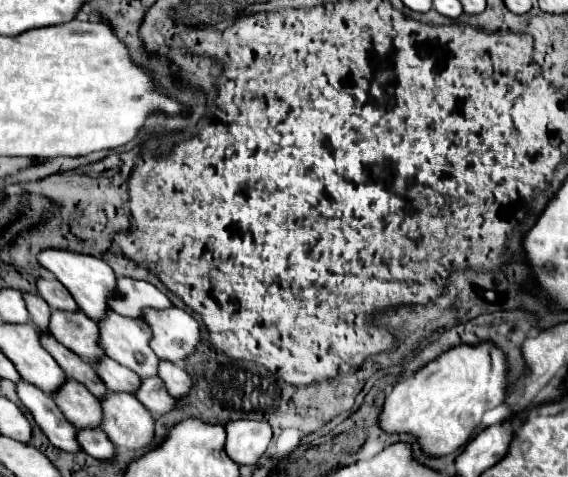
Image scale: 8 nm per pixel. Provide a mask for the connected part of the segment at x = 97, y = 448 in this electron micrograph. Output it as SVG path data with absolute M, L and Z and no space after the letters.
M80 429L78 441L82 451L100 461L112 461L116 457L116 445L106 437L102 429Z

